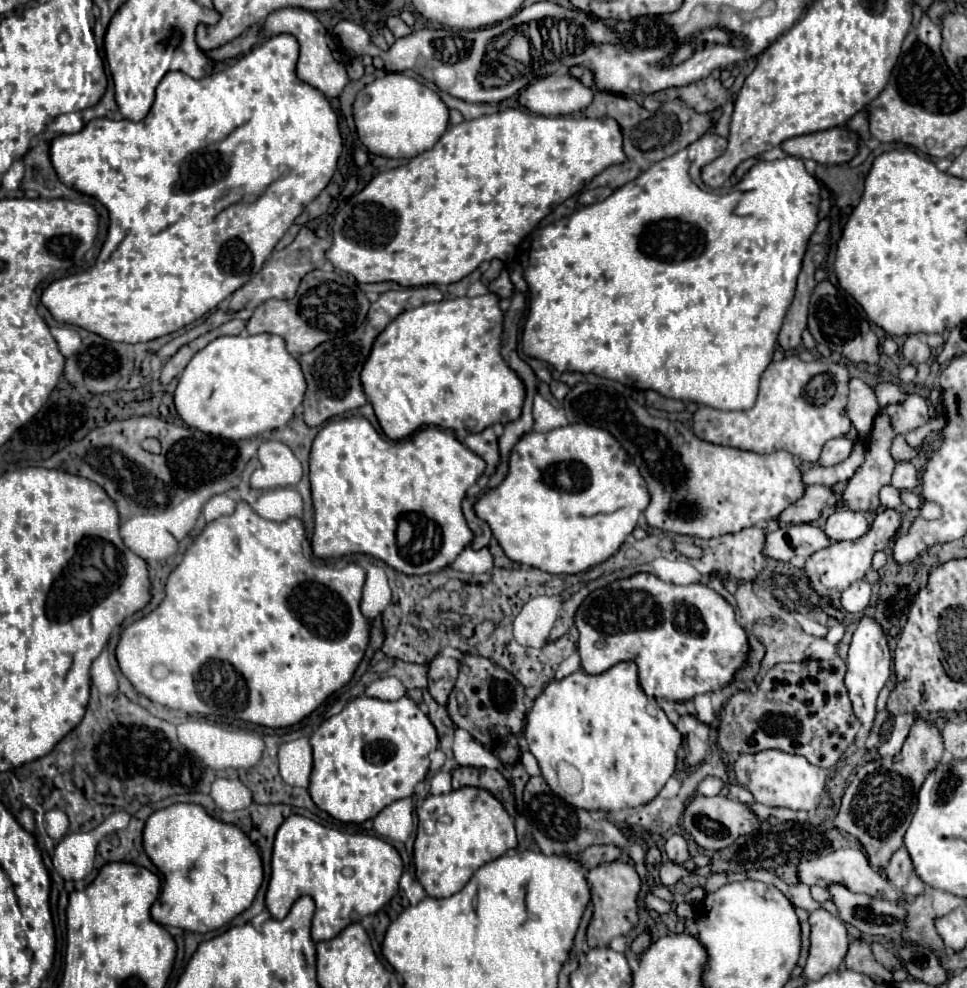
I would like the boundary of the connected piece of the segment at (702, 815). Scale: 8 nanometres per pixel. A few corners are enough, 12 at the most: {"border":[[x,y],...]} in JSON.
{"border":[[695,794],[683,828],[705,850],[753,832],[747,804]]}

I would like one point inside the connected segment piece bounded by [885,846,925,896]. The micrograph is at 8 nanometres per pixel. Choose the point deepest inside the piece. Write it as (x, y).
(901, 872)

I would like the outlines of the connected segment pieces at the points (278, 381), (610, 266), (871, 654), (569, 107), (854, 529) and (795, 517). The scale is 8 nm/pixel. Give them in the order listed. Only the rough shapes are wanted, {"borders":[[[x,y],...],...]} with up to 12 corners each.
{"borders":[[[275,334],[221,336],[175,390],[187,426],[243,440],[285,426],[301,364]],[[703,138],[531,234],[523,352],[749,410],[819,224]],[[873,618],[853,634],[845,686],[869,734],[891,674],[885,634]],[[571,74],[539,78],[519,104],[541,116],[567,116],[593,102]],[[835,510],[825,522],[831,542],[857,540],[869,530],[861,512]],[[805,486],[777,520],[807,524],[819,518],[829,488]]]}

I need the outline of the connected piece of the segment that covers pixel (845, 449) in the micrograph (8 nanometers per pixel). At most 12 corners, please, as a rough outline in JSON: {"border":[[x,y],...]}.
{"border":[[835,438],[823,446],[819,466],[835,466],[849,458],[853,442]]}

